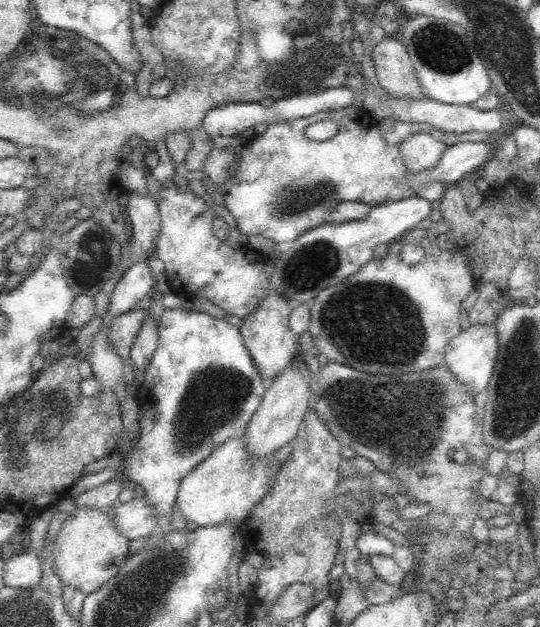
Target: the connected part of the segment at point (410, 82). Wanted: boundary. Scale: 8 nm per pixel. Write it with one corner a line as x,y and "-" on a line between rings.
384,36
381,42
375,44
370,57
374,62
376,78
384,92
396,97
426,97
414,73
407,48
398,36

